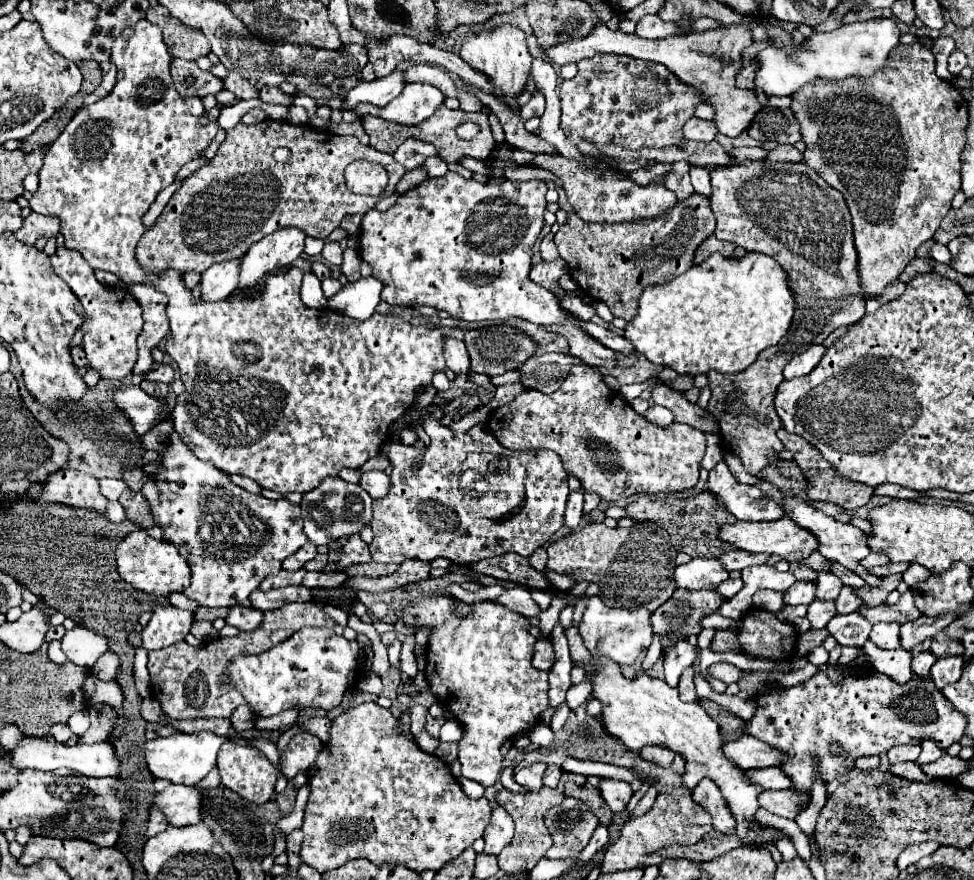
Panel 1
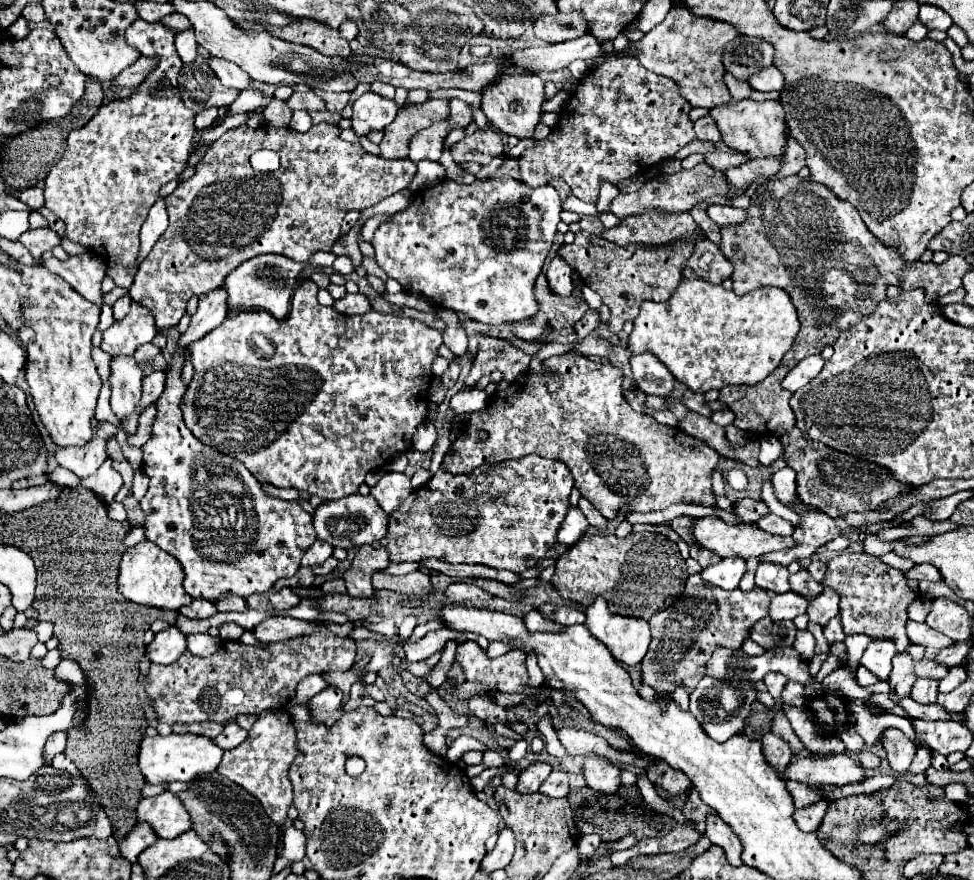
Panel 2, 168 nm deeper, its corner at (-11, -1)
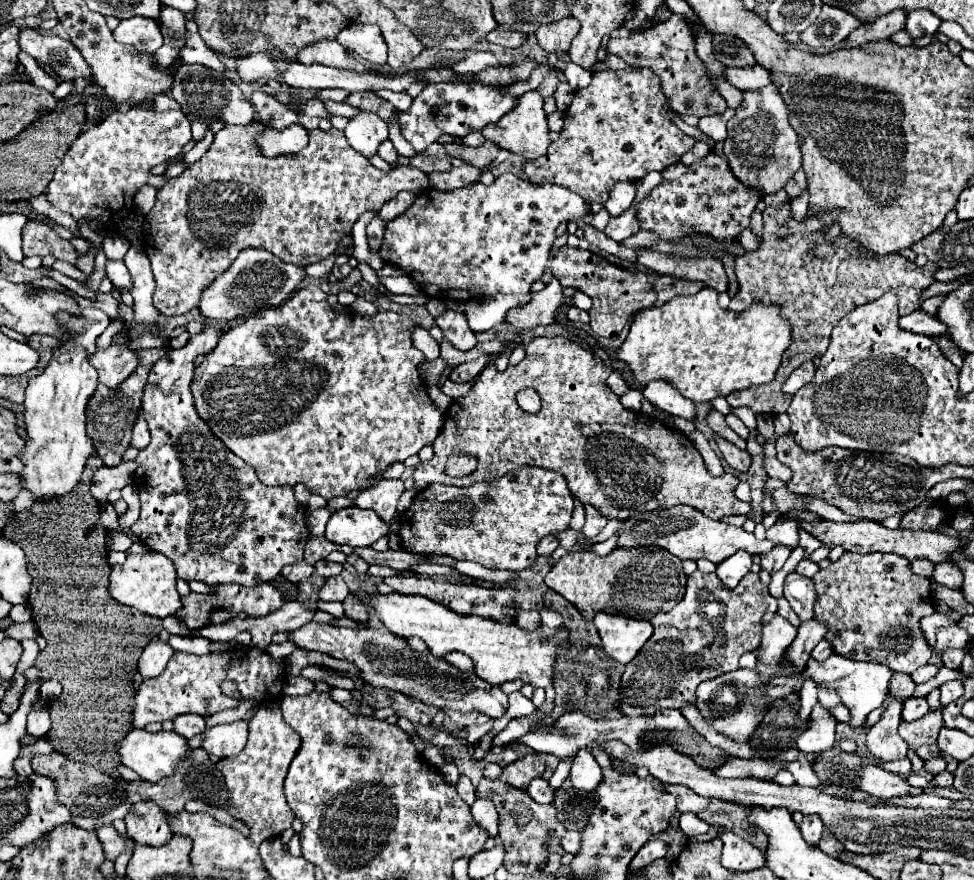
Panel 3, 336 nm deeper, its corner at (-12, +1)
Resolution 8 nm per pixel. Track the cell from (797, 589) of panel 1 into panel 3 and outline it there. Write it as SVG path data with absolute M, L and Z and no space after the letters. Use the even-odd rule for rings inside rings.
M775 612L773 620L763 626L763 634L761 634L761 660L763 660L763 666L757 666L757 672L761 674L763 680L769 680L769 678L775 676L771 666L781 658L781 654L795 640L795 636L797 636L797 630L779 612Z

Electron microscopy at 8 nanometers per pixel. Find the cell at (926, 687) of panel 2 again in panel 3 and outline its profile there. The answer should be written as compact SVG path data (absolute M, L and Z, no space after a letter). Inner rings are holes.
M911 696L911 698L905 700L905 706L903 706L903 714L901 716L903 716L903 720L917 720L917 718L925 716L927 710L929 710L929 704L927 704L927 698L925 696L921 696L921 698Z

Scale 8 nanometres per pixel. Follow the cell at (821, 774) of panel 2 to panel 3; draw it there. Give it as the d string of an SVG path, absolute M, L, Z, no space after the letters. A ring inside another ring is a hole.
M865 766L857 774L857 784L861 790L875 794L879 798L893 798L893 796L907 796L907 794L921 794L921 788L911 788L901 776L891 774L879 766Z

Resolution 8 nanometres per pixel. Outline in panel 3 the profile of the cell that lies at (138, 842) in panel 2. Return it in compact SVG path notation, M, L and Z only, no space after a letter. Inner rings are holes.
M111 824L109 826L101 826L95 832L97 832L97 838L103 844L103 850L105 850L107 860L111 860L111 862L115 862L117 856L123 850L133 850L135 848L135 840L131 840L129 836L119 836L117 830Z

